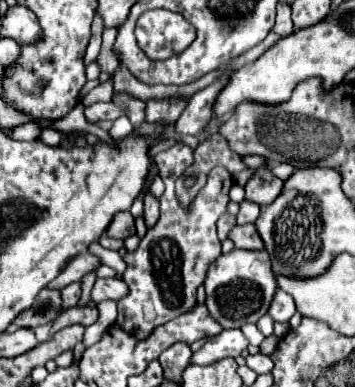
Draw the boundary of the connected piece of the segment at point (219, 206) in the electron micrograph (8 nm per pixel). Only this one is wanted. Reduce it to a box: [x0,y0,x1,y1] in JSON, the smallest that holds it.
[116,142,232,340]

